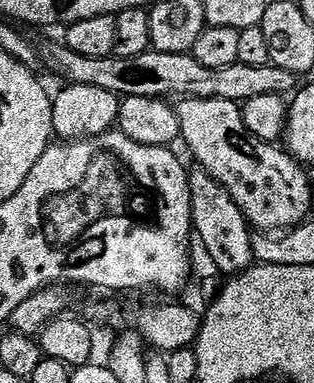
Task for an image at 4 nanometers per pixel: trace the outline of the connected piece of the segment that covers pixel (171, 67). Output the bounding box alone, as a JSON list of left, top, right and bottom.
[39,43,298,105]

